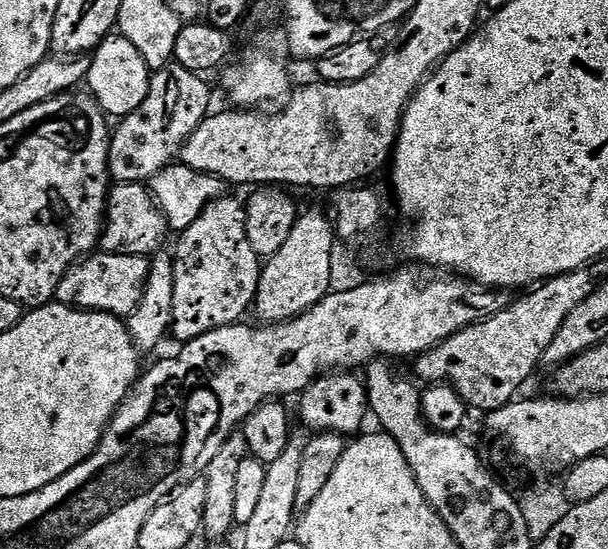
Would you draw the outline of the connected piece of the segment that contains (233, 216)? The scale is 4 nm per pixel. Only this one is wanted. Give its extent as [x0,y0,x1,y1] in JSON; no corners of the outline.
[170,197,263,344]

